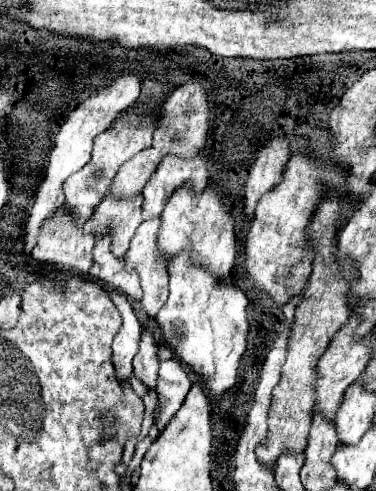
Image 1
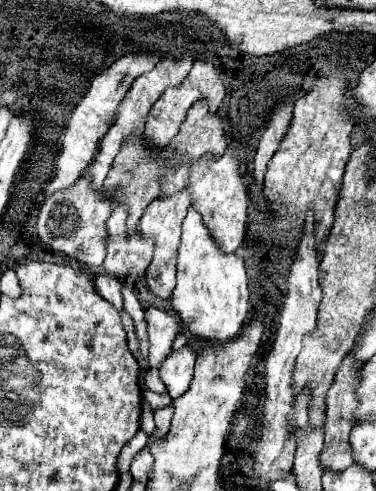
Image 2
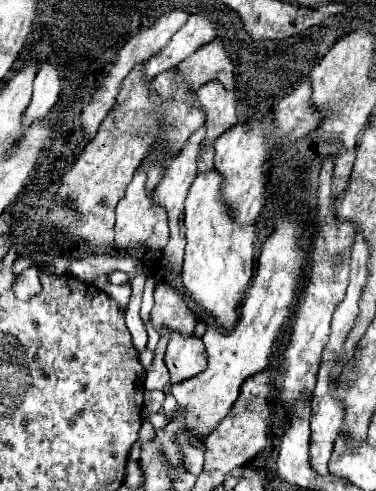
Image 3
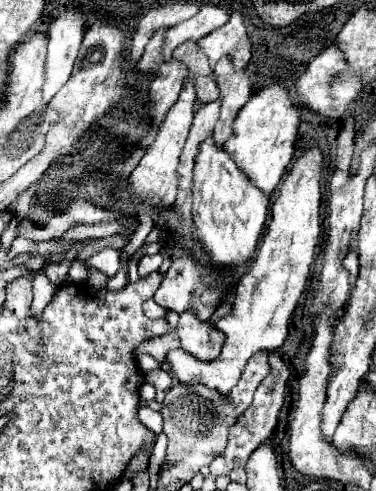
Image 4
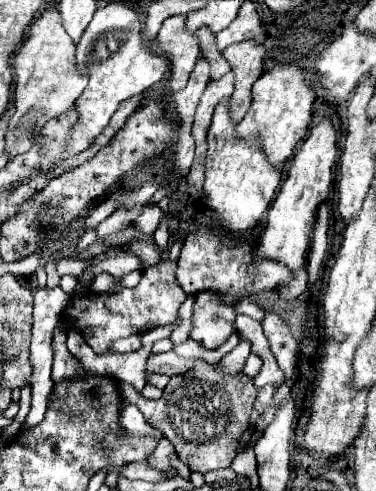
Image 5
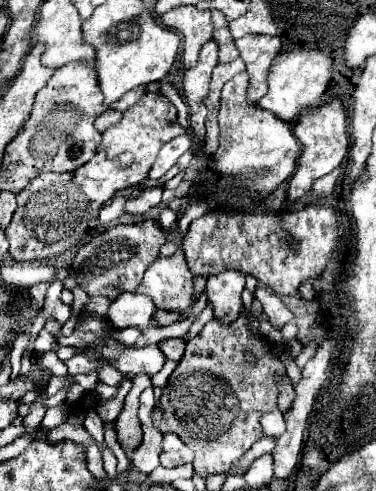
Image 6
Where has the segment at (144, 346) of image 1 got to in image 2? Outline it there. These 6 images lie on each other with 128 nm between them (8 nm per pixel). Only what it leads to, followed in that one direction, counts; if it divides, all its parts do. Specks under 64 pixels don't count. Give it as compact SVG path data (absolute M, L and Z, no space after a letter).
M150 306L146 310L146 322L150 340L150 366L158 368L180 334L180 318L172 310Z

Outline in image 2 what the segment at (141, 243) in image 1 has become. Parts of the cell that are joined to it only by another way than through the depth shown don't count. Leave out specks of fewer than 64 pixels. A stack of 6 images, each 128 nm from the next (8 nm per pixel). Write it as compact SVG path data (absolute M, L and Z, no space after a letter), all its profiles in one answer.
M186 188L178 190L172 196L160 196L148 204L144 210L144 216L140 218L140 234L142 236L152 236L156 240L156 252L152 258L152 264L146 268L146 282L152 292L156 292L160 298L170 298L172 290L176 286L176 252L180 246L180 234L182 234L182 220L186 216L186 210L190 206L190 194Z

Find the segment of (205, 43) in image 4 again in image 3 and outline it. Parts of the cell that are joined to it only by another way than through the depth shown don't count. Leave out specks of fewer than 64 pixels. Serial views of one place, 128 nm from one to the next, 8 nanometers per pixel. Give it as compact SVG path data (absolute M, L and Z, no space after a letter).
M216 38L180 62L178 70L192 84L192 90L198 90L208 80L220 80L226 88L234 88L234 66L236 62L232 60L224 42Z

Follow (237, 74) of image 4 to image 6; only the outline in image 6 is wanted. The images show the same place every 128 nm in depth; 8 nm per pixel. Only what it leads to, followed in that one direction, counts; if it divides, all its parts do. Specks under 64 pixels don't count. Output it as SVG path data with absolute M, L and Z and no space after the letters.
M248 34L236 40L242 60L246 62L246 70L250 72L250 100L258 102L268 92L268 76L274 58L282 50L282 36L262 36L262 34Z

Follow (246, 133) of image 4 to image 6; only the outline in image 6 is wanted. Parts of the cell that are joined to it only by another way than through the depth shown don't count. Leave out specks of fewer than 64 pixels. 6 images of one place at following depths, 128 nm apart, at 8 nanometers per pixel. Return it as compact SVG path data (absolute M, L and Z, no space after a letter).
M294 48L292 52L282 52L272 64L272 76L268 78L268 92L260 98L260 108L282 116L282 120L292 122L304 110L318 106L330 80L332 80L332 66L334 58L326 50L308 50L308 48Z

